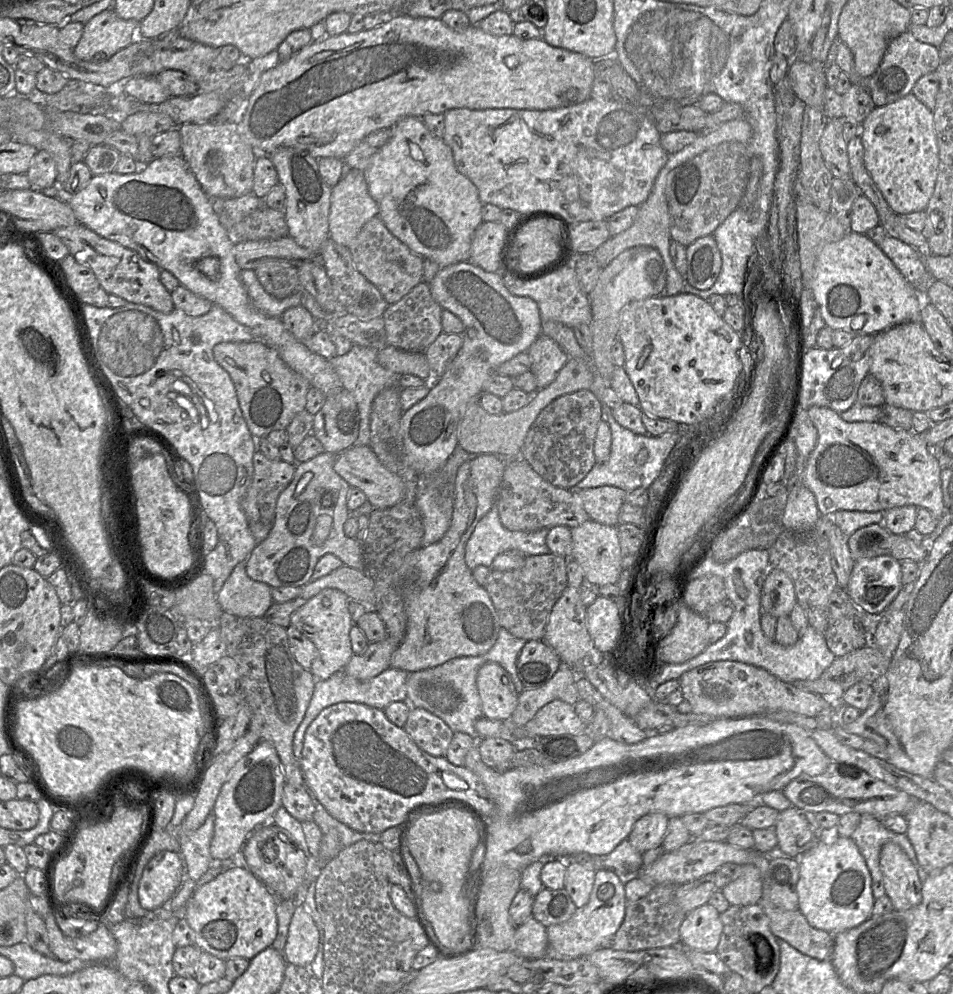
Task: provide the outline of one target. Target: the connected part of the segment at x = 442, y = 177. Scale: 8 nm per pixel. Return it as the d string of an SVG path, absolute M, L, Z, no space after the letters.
M405 117L399 120L392 127L391 138L371 157L369 165L364 170L367 180L368 190L373 199L379 206L379 217L384 222L387 229L405 244L415 254L421 256L423 259L431 259L435 261L441 268L459 263L469 261L472 239L476 229L483 222L482 207L483 203L480 201L478 190L476 186L456 168L454 157L451 148L443 141L433 135L423 123L421 118Z

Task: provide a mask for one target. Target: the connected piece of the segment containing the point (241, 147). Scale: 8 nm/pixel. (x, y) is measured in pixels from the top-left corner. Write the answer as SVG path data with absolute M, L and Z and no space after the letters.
M210 120L203 123L183 123L177 130L181 138L180 154L206 195L211 199L233 199L252 192L255 161L259 154L240 136L236 124Z

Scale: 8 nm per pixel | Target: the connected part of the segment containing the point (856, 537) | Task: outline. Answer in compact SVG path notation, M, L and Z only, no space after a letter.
M876 523L857 529L847 543L854 560L890 554L892 533Z

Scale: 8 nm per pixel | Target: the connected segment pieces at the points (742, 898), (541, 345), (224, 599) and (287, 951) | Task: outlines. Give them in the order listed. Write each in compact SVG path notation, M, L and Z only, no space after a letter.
M753 864L741 865L738 878L725 885L721 892L731 905L753 905L762 898L763 879L760 870Z
M540 334L527 352L531 359L530 371L536 378L538 389L548 386L569 360L566 352L544 334Z
M249 557L237 564L217 595L217 601L223 612L239 617L263 617L265 612L274 603L271 596L271 587L266 583L251 579L246 573L246 564Z
M304 896L295 902L289 925L287 942L281 952L286 963L309 967L319 946L319 932L315 922L304 907Z

